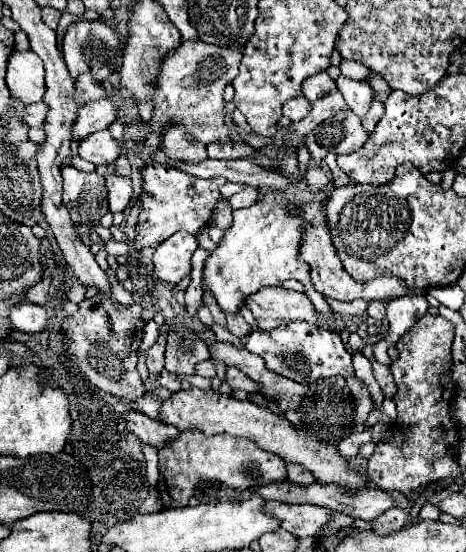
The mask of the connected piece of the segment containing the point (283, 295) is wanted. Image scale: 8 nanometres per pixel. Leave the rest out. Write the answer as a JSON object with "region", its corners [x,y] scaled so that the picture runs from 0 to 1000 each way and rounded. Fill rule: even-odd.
{"region":[[[605,520],[558,524],[528,538],[528,556],[541,563],[558,596],[588,596],[614,582],[661,582],[678,589],[678,567],[665,542],[635,527],[614,527]]]}

